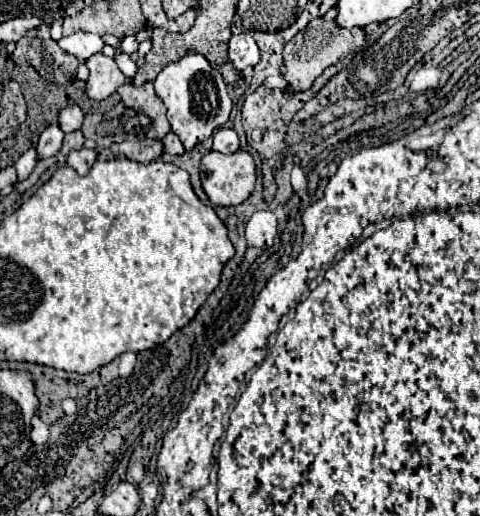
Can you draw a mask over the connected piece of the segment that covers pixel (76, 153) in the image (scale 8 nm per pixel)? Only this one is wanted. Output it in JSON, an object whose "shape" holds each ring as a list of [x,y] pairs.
{"shape":[[[89,148],[71,150],[71,154],[67,156],[67,164],[81,176],[85,176],[91,170],[95,160],[97,160],[97,150],[89,150]]]}

